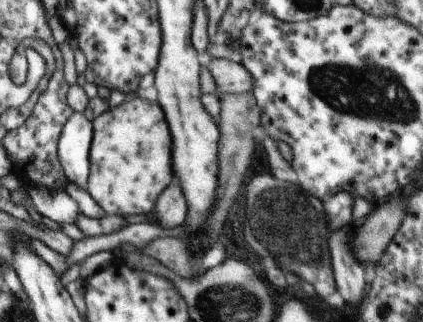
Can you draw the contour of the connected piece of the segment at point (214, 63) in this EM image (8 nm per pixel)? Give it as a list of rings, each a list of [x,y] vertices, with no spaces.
[[[212,58],[205,68],[210,72],[219,93],[239,94],[251,91],[253,87],[252,78],[241,63],[224,58]]]

